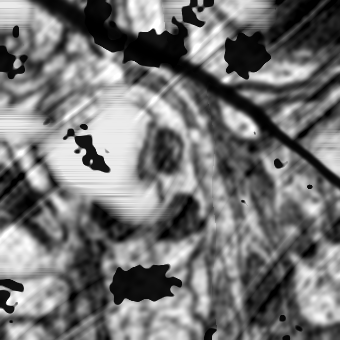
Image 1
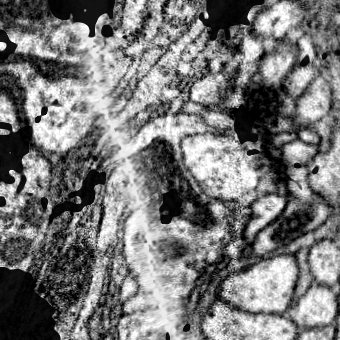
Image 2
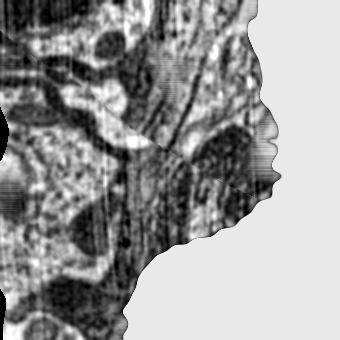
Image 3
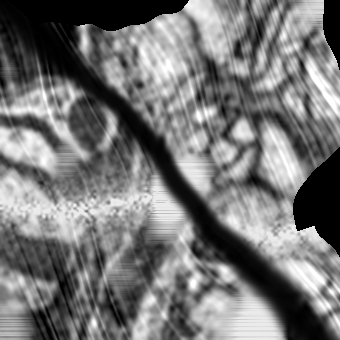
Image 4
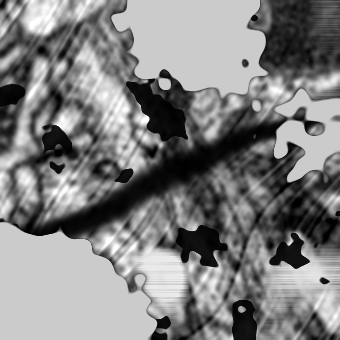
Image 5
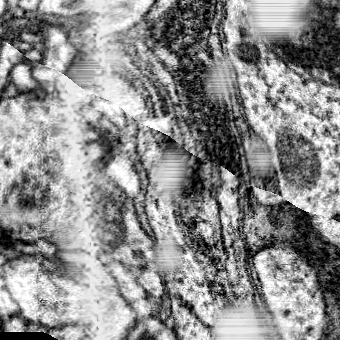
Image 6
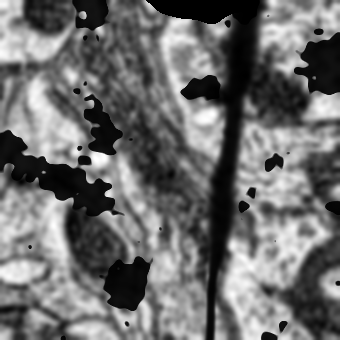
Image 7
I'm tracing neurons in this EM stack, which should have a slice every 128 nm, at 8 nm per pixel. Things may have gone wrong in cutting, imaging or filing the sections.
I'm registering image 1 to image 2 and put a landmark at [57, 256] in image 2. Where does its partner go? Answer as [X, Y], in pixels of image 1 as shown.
[271, 256]

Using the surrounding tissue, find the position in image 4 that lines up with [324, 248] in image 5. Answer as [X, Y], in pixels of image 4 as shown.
[43, 324]

